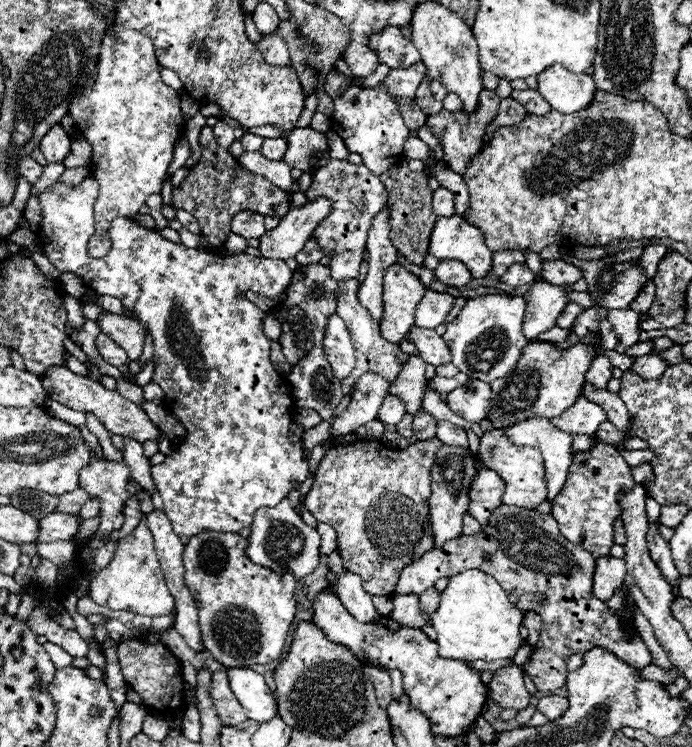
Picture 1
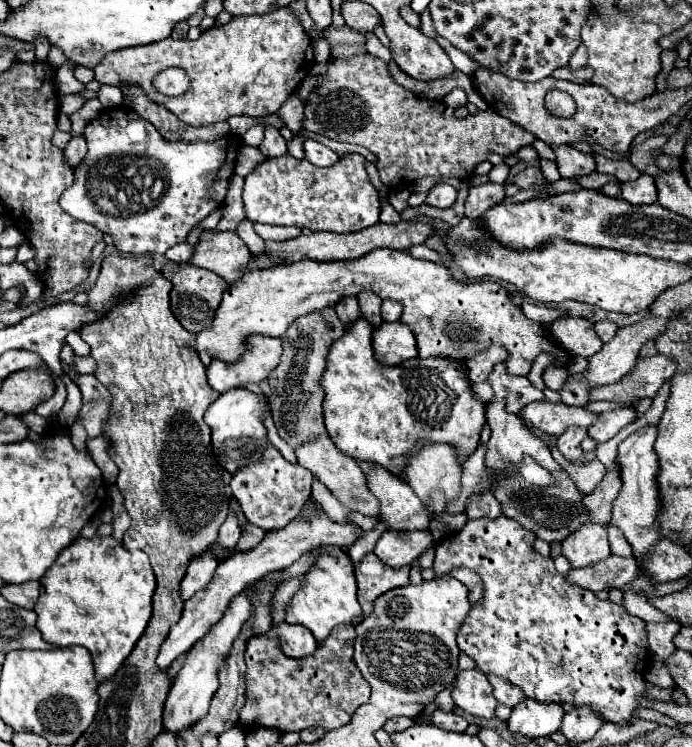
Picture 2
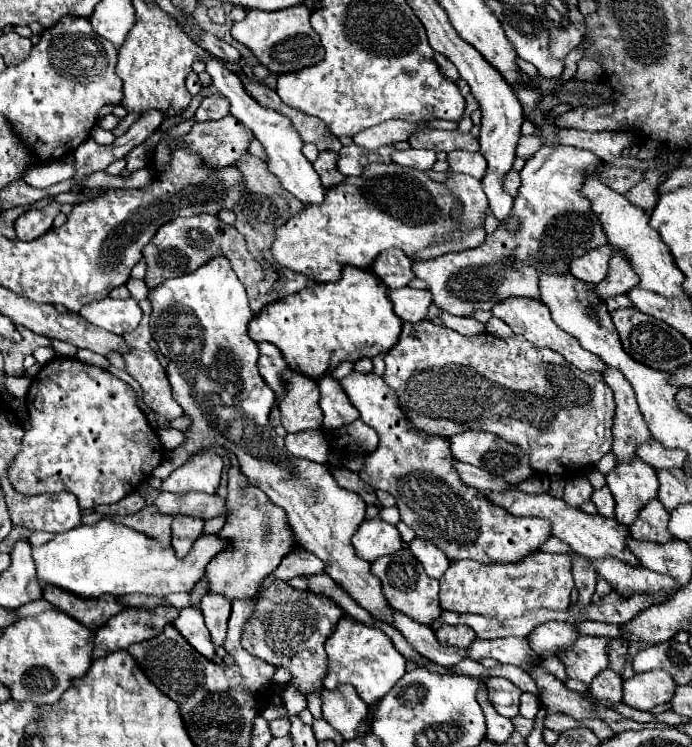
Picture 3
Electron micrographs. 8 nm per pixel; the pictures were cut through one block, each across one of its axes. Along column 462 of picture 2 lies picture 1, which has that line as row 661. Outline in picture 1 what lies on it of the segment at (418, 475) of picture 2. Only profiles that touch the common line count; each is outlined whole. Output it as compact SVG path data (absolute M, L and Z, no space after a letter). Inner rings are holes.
M464 570L456 576L452 576L448 580L446 590L442 592L442 600L438 610L432 614L432 626L438 632L438 654L442 658L450 658L450 660L504 660L504 658L512 658L516 654L516 650L524 644L524 640L520 638L520 624L522 624L524 614L508 600L508 594L502 590L502 586L488 574L480 572L480 570Z

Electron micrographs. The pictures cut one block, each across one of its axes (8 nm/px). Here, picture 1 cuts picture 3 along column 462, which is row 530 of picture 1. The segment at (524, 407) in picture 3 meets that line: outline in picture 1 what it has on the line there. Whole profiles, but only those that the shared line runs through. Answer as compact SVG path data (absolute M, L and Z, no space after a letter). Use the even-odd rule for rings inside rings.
M436 436L426 442L416 440L404 450L388 448L380 440L358 440L348 446L334 446L326 450L316 468L314 484L304 498L304 506L318 522L326 522L336 530L338 554L342 556L344 568L358 574L364 590L372 596L390 596L402 568L434 548L428 498L432 466L436 464L436 452L440 446L442 442Z

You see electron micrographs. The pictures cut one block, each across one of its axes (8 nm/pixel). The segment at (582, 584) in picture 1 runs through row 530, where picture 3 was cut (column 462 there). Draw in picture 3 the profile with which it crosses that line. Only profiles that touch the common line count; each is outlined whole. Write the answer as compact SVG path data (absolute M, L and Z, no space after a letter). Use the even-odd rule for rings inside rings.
M352 372L344 380L340 380L344 392L352 400L352 404L358 408L360 418L372 426L378 436L378 448L364 458L364 466L360 468L360 478L366 480L376 490L384 490L396 498L396 506L400 510L400 520L410 526L416 536L432 542L438 546L448 560L476 560L482 564L494 564L494 562L520 562L522 558L530 556L530 552L538 552L540 546L552 536L550 534L550 522L542 518L516 518L512 514L506 514L500 506L494 506L484 494L478 494L478 490L466 486L460 478L458 472L454 470L454 456L450 452L450 440L422 434L420 430L414 430L402 414L402 408L398 406L398 396L386 382L376 376L374 372L368 374L358 374Z

